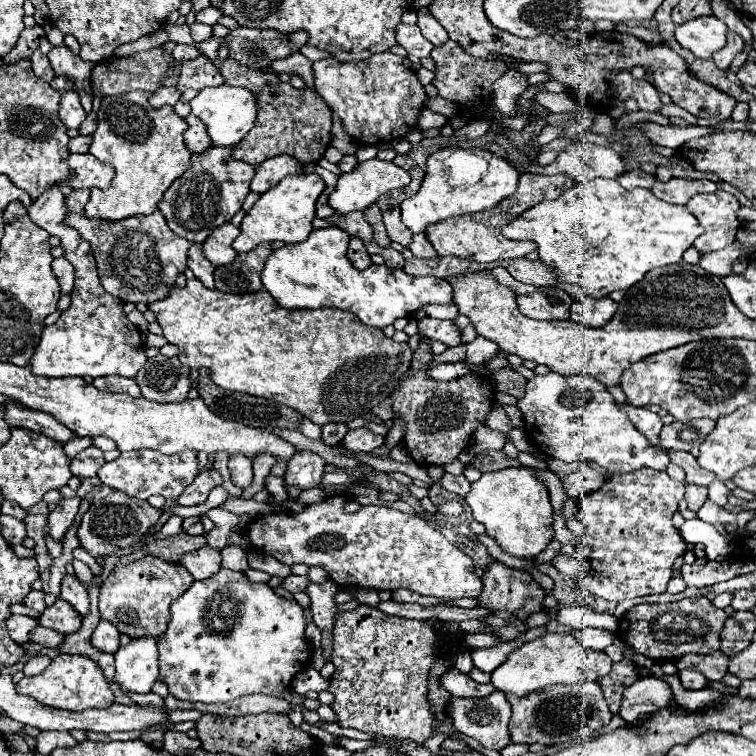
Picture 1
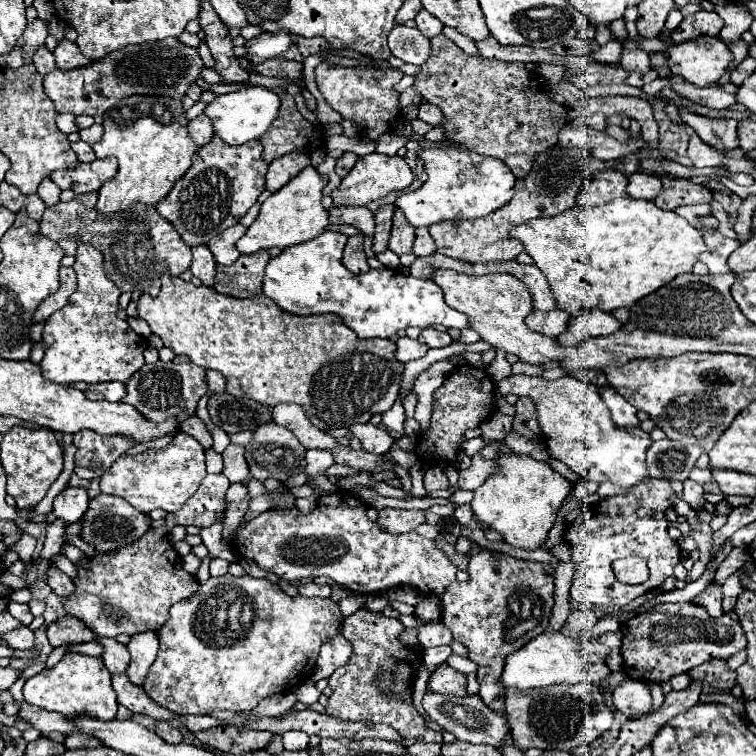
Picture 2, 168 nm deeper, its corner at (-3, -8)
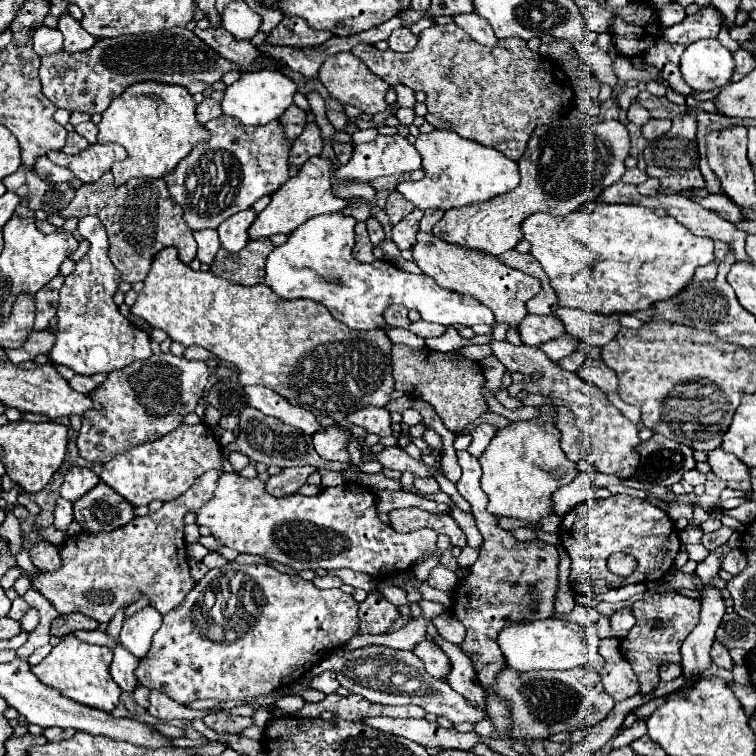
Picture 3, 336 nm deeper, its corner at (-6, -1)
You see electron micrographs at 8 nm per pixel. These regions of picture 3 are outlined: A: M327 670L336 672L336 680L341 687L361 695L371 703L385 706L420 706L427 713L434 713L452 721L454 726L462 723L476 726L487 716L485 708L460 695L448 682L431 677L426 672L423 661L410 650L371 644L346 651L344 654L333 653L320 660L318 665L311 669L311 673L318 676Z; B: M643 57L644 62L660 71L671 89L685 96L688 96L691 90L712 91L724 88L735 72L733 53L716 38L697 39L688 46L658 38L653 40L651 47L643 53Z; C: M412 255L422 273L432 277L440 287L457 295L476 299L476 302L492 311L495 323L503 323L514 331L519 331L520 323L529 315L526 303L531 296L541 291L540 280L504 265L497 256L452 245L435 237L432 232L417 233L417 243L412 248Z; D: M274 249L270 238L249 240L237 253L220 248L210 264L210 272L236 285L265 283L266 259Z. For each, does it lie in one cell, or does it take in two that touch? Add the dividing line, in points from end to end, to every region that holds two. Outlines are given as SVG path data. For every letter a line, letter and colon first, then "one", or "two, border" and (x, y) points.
A: one
B: two, border (686, 46), (679, 58), (678, 70), (683, 80), (691, 89)
C: one
D: one

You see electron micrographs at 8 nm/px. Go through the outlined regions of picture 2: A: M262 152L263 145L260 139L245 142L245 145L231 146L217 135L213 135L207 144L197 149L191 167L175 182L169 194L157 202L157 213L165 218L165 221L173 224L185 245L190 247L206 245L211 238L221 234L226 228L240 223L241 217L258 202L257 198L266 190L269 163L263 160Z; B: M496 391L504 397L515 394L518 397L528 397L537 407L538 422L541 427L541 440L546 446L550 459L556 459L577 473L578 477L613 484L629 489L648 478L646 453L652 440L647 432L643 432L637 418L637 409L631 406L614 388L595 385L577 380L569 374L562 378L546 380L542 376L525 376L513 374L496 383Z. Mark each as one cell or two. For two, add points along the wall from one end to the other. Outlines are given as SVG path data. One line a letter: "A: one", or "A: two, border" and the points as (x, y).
A: one
B: two, border (598, 388), (598, 394), (615, 423), (619, 426), (638, 427)

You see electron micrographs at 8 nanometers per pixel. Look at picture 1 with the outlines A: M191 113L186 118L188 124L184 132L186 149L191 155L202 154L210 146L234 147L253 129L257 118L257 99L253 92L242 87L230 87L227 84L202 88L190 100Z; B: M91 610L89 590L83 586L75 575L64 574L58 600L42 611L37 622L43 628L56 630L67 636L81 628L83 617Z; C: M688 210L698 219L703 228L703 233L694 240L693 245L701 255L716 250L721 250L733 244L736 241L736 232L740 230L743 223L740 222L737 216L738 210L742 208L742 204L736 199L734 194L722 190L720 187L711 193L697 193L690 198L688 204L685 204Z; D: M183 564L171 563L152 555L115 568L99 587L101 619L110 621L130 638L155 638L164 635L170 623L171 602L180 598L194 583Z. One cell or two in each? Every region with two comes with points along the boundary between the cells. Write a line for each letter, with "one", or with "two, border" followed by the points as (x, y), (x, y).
A: two, border (190, 113), (193, 113), (205, 126), (207, 135), (213, 144)
B: two, border (59, 597), (62, 597), (82, 617)
C: one
D: one

